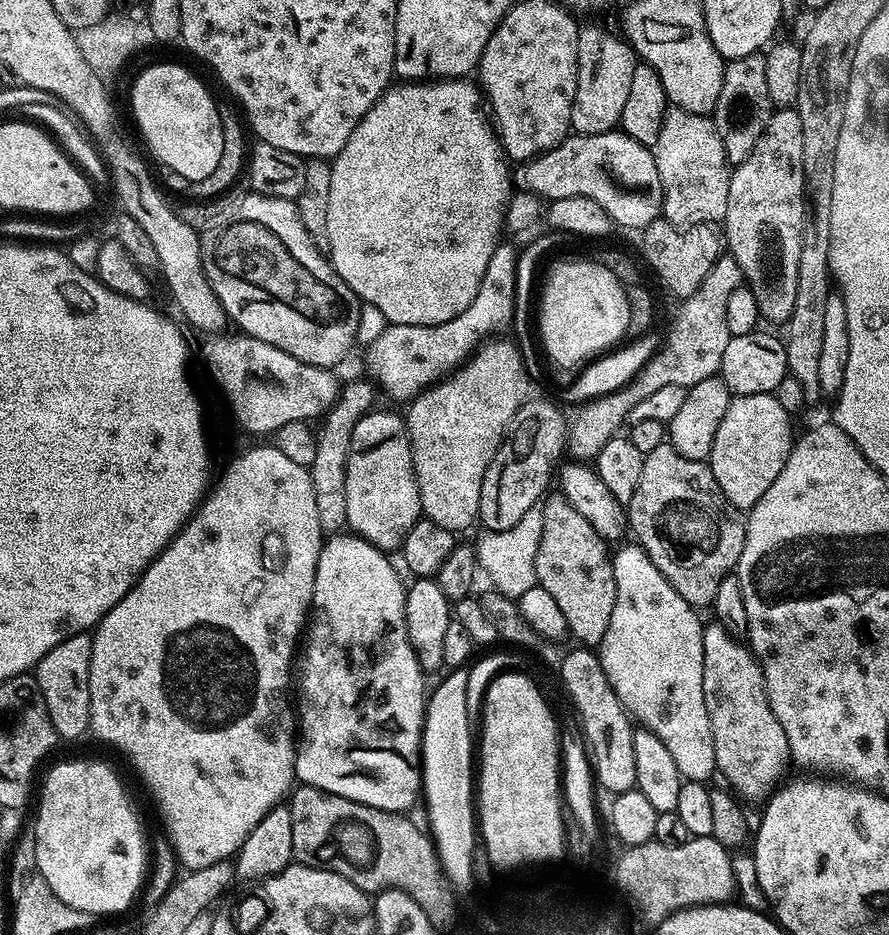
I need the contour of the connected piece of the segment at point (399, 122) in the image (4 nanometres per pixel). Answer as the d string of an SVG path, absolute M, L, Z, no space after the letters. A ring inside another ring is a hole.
M441 78L441 79L439 79L439 80L437 80L437 81L435 81L435 82L400 82L400 83L397 83L397 85L398 85L398 86L397 86L397 88L396 88L396 85L395 85L395 86L392 86L392 87L389 87L389 89L388 89L388 91L387 91L387 92L384 92L384 93L383 93L383 94L382 94L382 95L381 95L381 96L380 96L380 97L379 97L379 98L378 98L378 102L374 102L374 106L373 106L373 107L372 107L372 109L371 109L371 110L369 110L369 111L368 111L368 113L366 113L366 114L365 114L365 116L363 116L363 118L362 118L362 119L361 119L361 120L360 120L360 121L359 121L359 122L358 122L358 126L354 126L354 130L353 130L353 131L352 131L352 133L351 133L351 134L350 134L350 138L349 138L349 139L348 139L348 141L347 141L347 142L346 142L346 146L342 146L342 150L341 150L341 151L340 151L340 153L339 153L339 154L337 154L337 156L336 156L336 157L335 157L335 158L334 158L334 159L333 159L333 160L332 160L332 161L331 161L331 165L332 165L332 173L331 173L331 174L330 174L330 210L329 210L329 212L328 212L328 216L327 216L327 221L326 221L326 252L327 252L327 255L328 255L328 256L329 256L329 257L330 257L330 259L331 259L331 262L332 262L332 265L333 265L333 266L334 266L334 270L335 270L335 271L336 271L336 272L337 272L337 273L338 273L338 274L339 274L339 276L340 276L340 277L341 277L341 278L342 278L342 282L346 282L346 286L350 286L350 290L354 290L354 294L355 294L355 295L356 295L356 296L358 296L358 297L360 297L360 299L361 299L361 301L363 301L363 303L364 303L364 304L365 304L365 305L368 305L368 306L371 306L371 307L373 307L373 308L377 308L377 309L378 309L378 310L382 310L382 314L383 314L383 315L384 315L384 319L385 319L385 321L387 321L387 323L388 323L388 324L417 324L417 325L418 325L418 326L426 326L426 325L427 325L427 324L441 324L441 323L442 323L442 322L450 322L450 318L458 318L458 314L462 314L462 310L466 310L466 306L470 306L470 302L474 302L474 298L475 298L475 297L476 297L476 295L477 295L477 294L478 294L478 286L482 286L482 278L483 278L483 277L484 277L484 275L485 275L485 274L486 274L486 266L487 266L487 264L488 264L488 263L489 263L489 262L490 262L490 254L494 254L494 250L495 250L495 249L496 249L496 248L497 248L497 246L499 246L499 245L500 245L500 243L501 243L501 242L502 242L502 236L500 236L500 231L501 231L501 232L502 232L502 233L503 233L503 232L504 232L504 231L505 231L505 228L506 228L506 225L505 225L505 222L504 222L504 214L505 214L505 212L507 212L507 211L508 211L508 201L509 201L509 199L510 199L510 197L511 197L511 196L512 196L512 195L513 195L513 192L514 192L514 187L513 187L513 188L512 188L512 180L511 180L511 178L510 178L510 177L508 177L508 167L510 167L510 164L509 164L509 161L508 161L508 160L507 160L507 159L506 159L506 153L505 153L505 150L504 150L504 145L503 145L503 144L501 144L501 143L500 143L500 138L499 138L499 135L497 135L497 133L496 133L496 132L495 132L495 131L494 131L494 128L493 128L493 125L492 125L492 124L491 124L491 123L490 123L490 120L489 120L489 117L488 117L488 116L487 116L487 115L486 115L486 112L485 112L485 116L486 116L486 117L484 117L484 112L483 112L483 110L482 110L482 109L480 109L480 100L481 100L481 104L482 104L482 92L481 92L481 89L480 89L480 88L479 88L479 87L477 87L477 85L476 85L476 84L475 84L475 83L473 83L473 84L474 84L474 85L472 85L472 84L471 84L471 82L470 82L470 81L471 81L471 79L468 79L468 78Z

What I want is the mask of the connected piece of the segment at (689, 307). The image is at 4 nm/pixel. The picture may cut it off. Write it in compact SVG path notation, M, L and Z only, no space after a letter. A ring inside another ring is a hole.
M731 254L721 255L716 265L710 270L710 274L706 274L706 278L702 278L702 286L698 286L698 290L694 290L694 294L683 297L680 309L676 312L676 317L672 320L672 329L663 337L659 351L645 362L644 367L631 380L627 386L614 390L612 393L606 393L585 403L580 413L576 417L571 417L570 427L567 429L566 452L573 461L576 462L592 462L602 450L602 446L606 446L606 442L610 442L610 438L617 435L625 427L630 410L634 410L634 406L638 406L638 402L650 398L650 394L654 394L661 386L682 386L683 388L693 388L698 382L704 380L704 340L708 340L708 344L720 344L720 304L726 304L724 296L730 298L730 294L735 288L741 287L742 277L740 267L736 264L736 259Z

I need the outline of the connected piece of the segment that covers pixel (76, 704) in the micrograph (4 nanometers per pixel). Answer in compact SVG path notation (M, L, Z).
M83 632L74 638L66 638L66 642L54 646L54 650L47 652L35 666L34 675L38 682L38 690L42 690L50 722L61 741L76 740L83 732L89 731L91 653L91 635Z

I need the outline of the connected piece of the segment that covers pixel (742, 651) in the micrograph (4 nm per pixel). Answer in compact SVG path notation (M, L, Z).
M715 622L705 627L702 654L702 690L706 710L710 714L710 730L714 734L716 772L724 775L733 785L728 784L745 801L767 801L783 781L780 779L784 771L790 768L792 755L786 734L778 718L774 718L774 710L770 710L768 705L764 671L760 668L759 660L753 656L751 647L745 646L737 637L726 634L726 630Z

